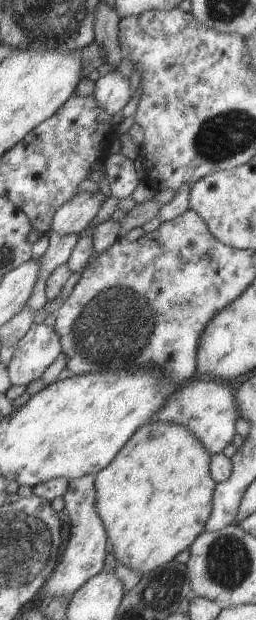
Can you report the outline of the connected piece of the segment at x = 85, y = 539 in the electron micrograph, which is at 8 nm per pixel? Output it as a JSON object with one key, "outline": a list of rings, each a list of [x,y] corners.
{"outline":[[[84,475],[67,481],[64,496],[64,509],[71,520],[71,535],[66,542],[66,548],[60,554],[60,560],[53,568],[52,574],[48,576],[45,587],[40,588],[40,599],[46,596],[71,596],[71,594],[84,584],[88,578],[98,574],[106,558],[106,530],[96,514],[96,490],[94,488],[94,476]]]}

